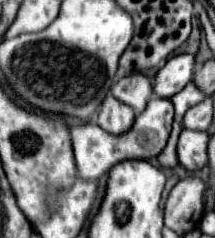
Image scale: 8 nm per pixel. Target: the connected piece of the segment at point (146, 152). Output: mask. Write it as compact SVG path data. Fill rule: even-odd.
M153 97L147 103L145 111L139 117L135 117L135 123L127 135L119 135L119 137L109 135L107 131L101 131L101 127L97 127L95 123L71 125L71 141L73 141L79 175L85 179L99 179L119 161L157 157L169 139L171 125L173 125L173 103L171 99L159 99L159 97Z

